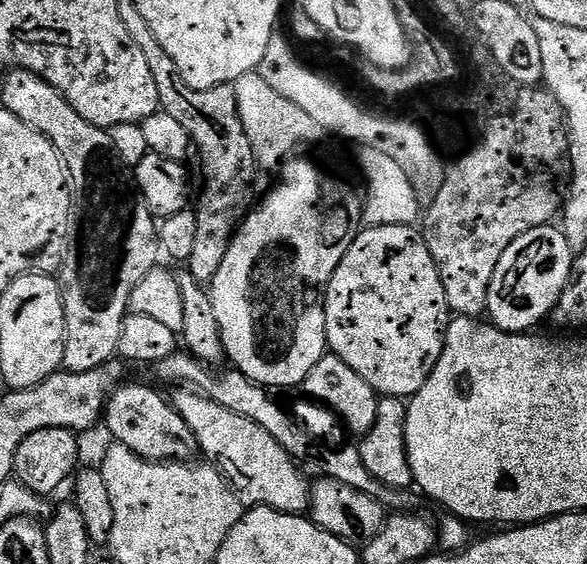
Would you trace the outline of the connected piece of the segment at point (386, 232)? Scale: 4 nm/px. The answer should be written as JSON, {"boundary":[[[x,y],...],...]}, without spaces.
{"boundary":[[[368,225],[361,228],[354,239],[354,243],[350,243],[342,263],[338,263],[338,267],[330,279],[324,295],[324,314],[326,315],[328,349],[335,357],[342,359],[342,363],[346,363],[346,367],[358,371],[358,375],[362,375],[362,379],[366,379],[366,383],[370,383],[370,387],[380,397],[411,399],[422,387],[422,383],[426,383],[430,371],[434,371],[434,367],[442,355],[444,333],[448,330],[450,320],[450,310],[446,303],[446,291],[442,291],[442,279],[438,279],[438,267],[434,267],[434,259],[426,247],[423,232],[411,225]]]}

